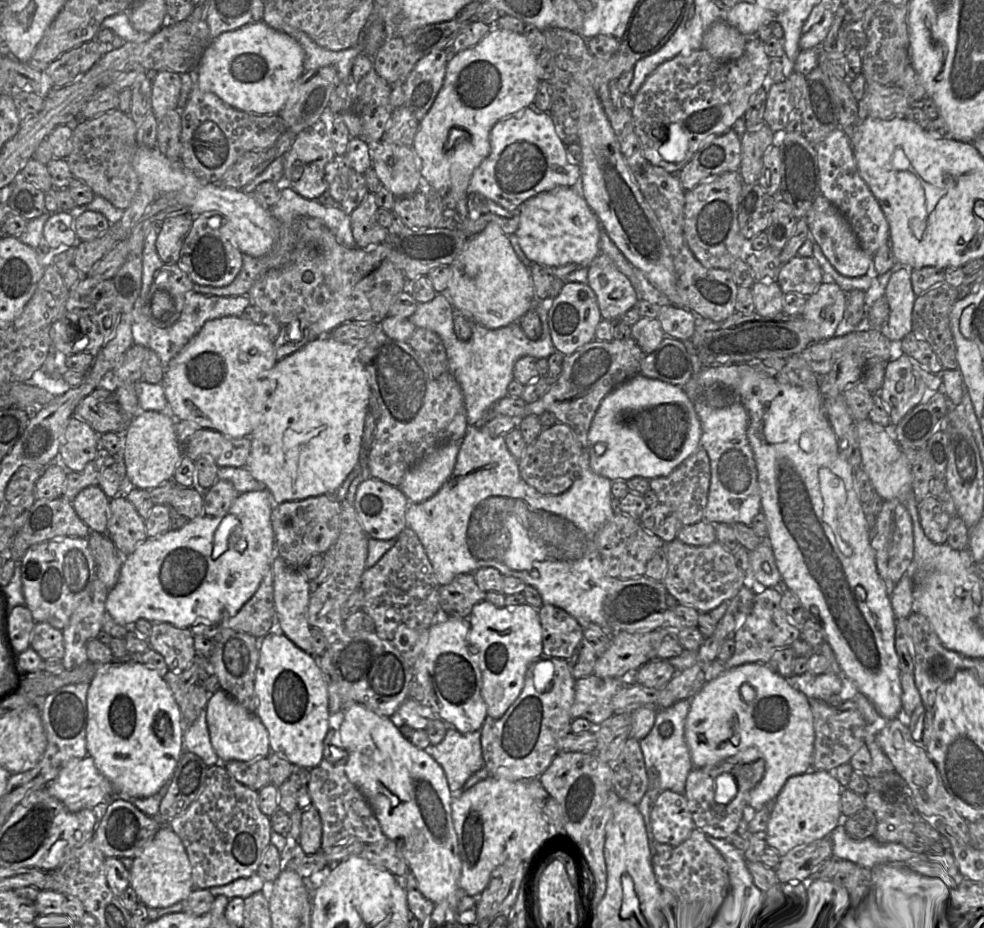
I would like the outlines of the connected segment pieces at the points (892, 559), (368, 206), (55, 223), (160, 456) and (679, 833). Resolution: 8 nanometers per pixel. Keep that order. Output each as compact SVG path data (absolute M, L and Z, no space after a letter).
M898 500L884 502L876 516L875 528L871 529L870 544L875 551L878 574L884 582L888 594L891 595L895 585L909 569L914 556L913 525L904 503Z
M368 191L360 205L350 214L352 234L356 246L361 249L384 243L388 234L377 219L379 207L375 194Z
M69 212L51 213L43 228L44 242L50 250L72 247L78 242L74 217Z
M139 411L122 434L123 460L128 479L134 488L150 490L173 480L183 455L175 433L176 420L169 412Z
M671 790L661 791L651 812L654 839L673 848L685 842L695 829L686 797Z

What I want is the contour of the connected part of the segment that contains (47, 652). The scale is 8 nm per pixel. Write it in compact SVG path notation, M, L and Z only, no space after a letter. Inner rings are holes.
M36 622L31 633L30 647L43 660L59 659L64 657L64 640L62 630L47 622Z

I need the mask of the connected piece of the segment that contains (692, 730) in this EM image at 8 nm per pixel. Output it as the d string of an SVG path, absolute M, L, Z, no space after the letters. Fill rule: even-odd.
M746 663L731 668L708 682L690 700L684 735L696 768L715 765L748 748L759 751L760 758L765 762L765 773L748 795L747 816L762 808L773 810L774 802L788 778L814 770L815 731L809 698L768 665ZM745 683L755 691L755 697L750 702L745 702L740 695L740 687Z

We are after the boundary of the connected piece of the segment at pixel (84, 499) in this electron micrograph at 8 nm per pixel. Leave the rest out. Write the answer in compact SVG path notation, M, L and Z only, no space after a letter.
M88 486L73 499L72 506L91 531L106 533L110 498L100 486Z

